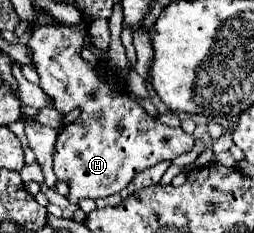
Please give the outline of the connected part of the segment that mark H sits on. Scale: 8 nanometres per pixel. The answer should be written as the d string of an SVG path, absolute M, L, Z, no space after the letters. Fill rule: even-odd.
M87 18L81 20L81 32L65 26L39 26L29 46L33 50L33 66L41 78L41 88L53 98L59 112L81 108L81 116L59 132L53 170L57 180L69 186L67 200L79 204L83 198L105 198L123 190L131 178L163 160L173 160L193 148L193 138L181 128L169 128L149 116L135 100L125 96L125 86L113 74L99 74L79 56L83 48L83 32Z

